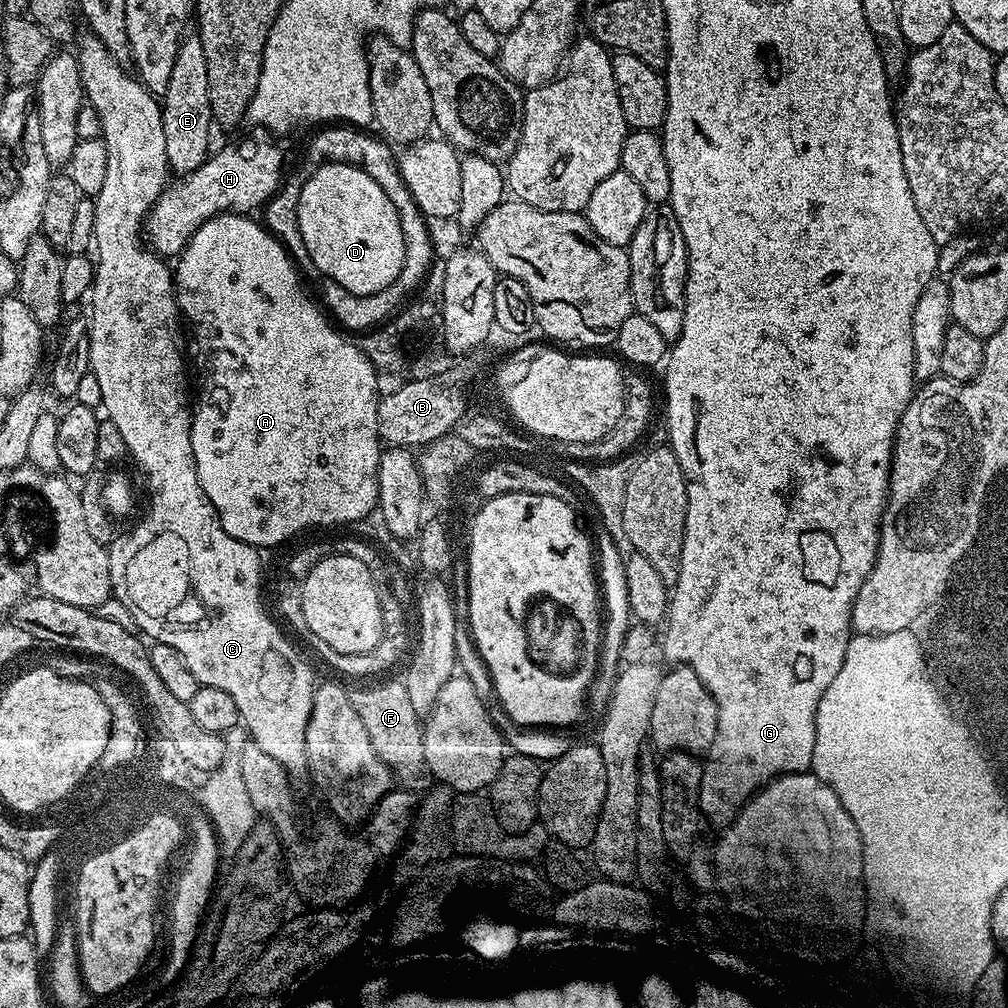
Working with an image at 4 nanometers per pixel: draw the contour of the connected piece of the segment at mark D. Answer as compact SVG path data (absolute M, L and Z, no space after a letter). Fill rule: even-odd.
M324 162L317 168L320 169L308 181L305 179L301 183L300 197L296 200L298 230L302 230L302 242L306 242L312 268L320 271L324 280L333 280L338 286L350 290L350 294L365 296L386 290L386 286L402 274L406 258L400 215L394 202L390 202L386 190L382 190L370 174L351 162Z

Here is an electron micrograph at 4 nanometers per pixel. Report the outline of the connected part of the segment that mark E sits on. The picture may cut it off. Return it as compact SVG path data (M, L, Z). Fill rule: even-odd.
M188 34L181 39L178 54L174 54L170 82L166 82L160 113L162 130L166 133L166 158L169 169L176 174L198 170L198 166L202 166L202 162L210 155L208 143L212 140L212 128L214 129L210 82L206 75L206 53L202 50L199 35Z

